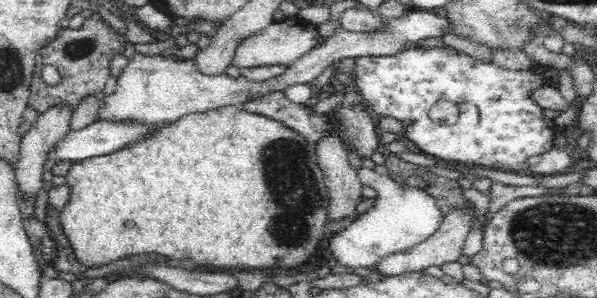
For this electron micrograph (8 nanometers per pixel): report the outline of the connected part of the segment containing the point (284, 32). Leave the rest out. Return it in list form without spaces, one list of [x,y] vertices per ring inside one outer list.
[[[299,16],[289,17],[289,20],[285,20],[285,22],[281,20],[277,21],[277,24],[273,24],[273,26],[269,24],[259,34],[251,34],[247,38],[243,38],[235,46],[232,65],[239,67],[239,69],[276,66],[276,64],[287,67],[302,58],[310,50],[313,50],[317,45],[317,27],[315,27],[315,24],[309,24],[309,21]]]

